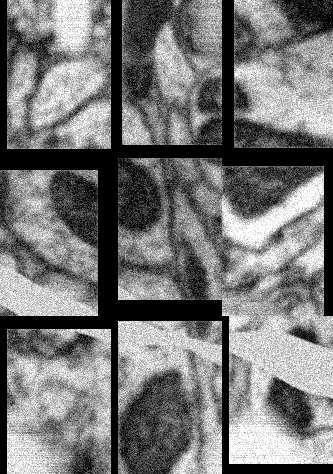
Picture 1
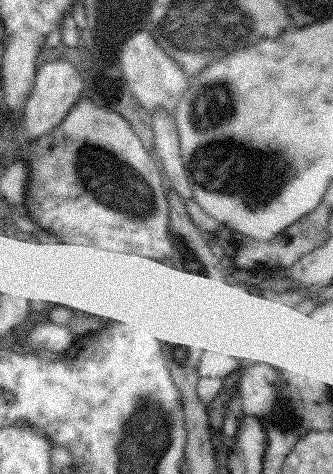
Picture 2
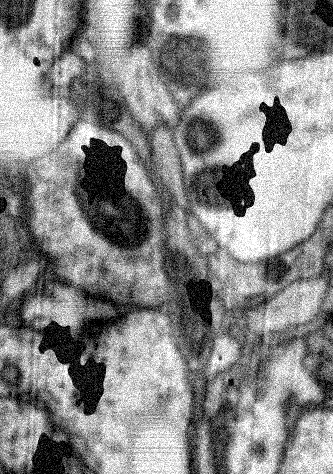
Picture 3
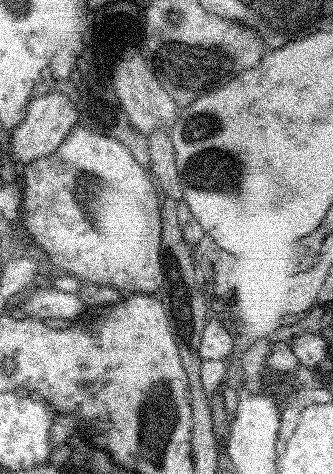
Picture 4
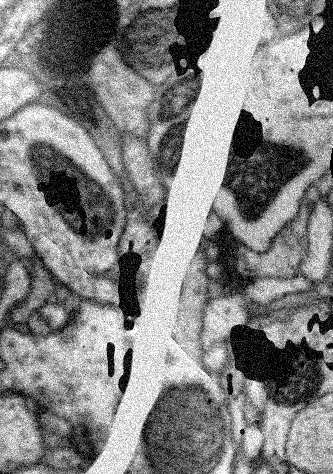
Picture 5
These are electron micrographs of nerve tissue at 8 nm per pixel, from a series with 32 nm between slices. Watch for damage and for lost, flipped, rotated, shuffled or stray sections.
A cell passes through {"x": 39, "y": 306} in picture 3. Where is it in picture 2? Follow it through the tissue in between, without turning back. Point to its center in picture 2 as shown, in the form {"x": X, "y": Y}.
{"x": 44, "y": 335}

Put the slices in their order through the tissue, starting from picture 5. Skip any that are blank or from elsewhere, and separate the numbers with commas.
5, 1, 2, 4, 3

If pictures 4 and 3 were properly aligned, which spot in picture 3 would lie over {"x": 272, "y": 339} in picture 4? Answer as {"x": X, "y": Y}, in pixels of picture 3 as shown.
{"x": 279, "y": 348}

